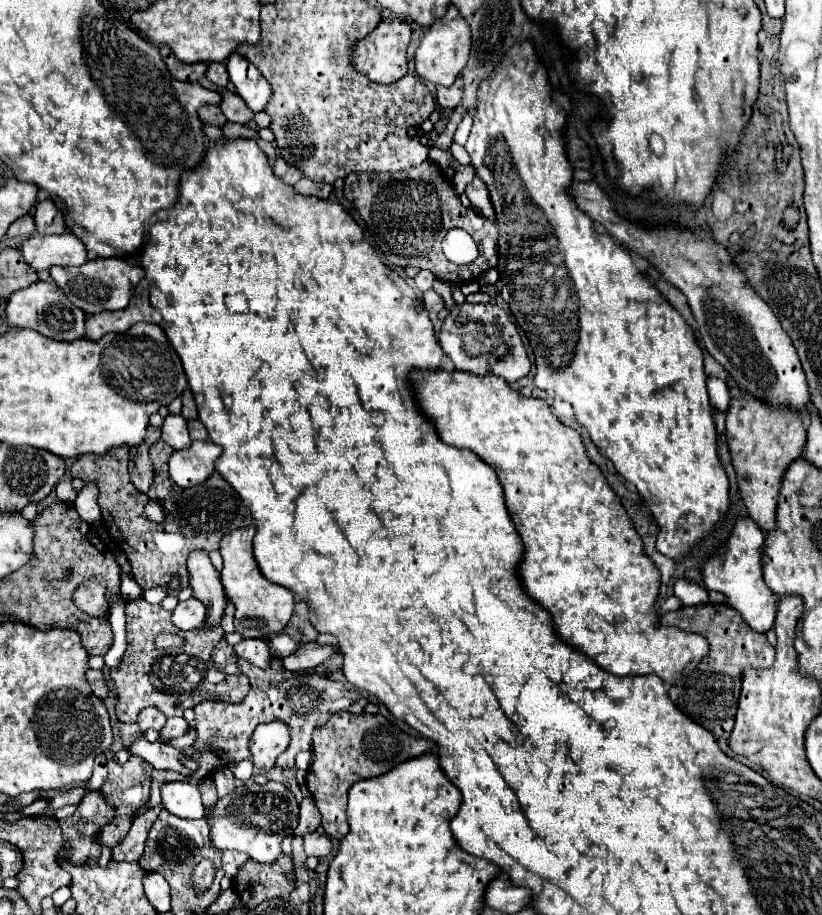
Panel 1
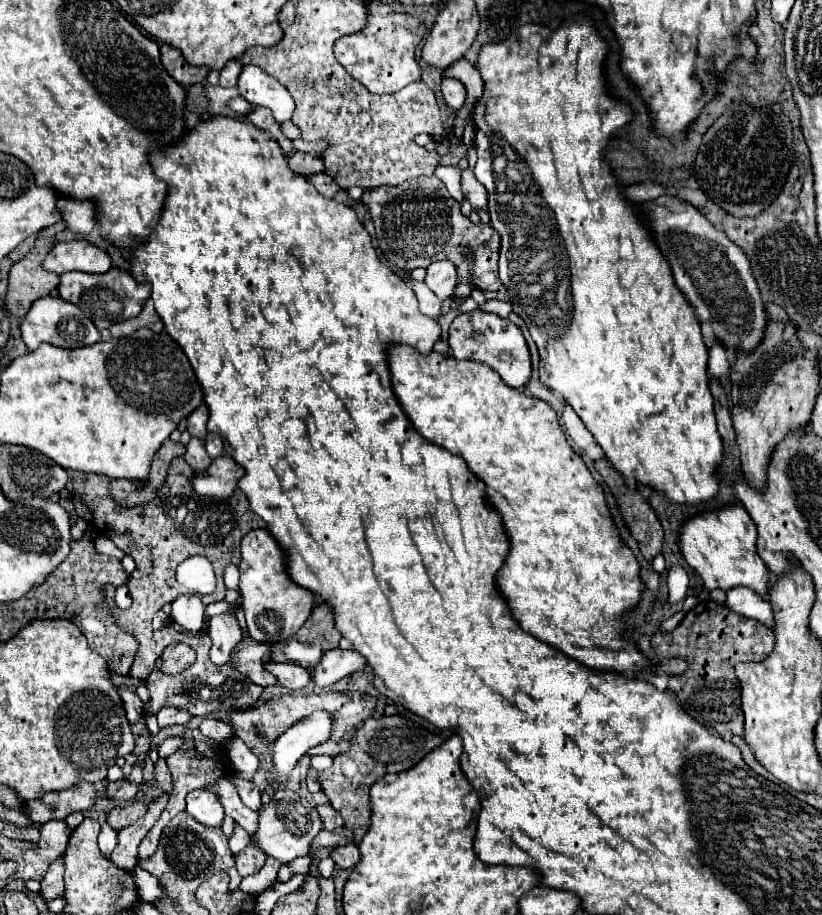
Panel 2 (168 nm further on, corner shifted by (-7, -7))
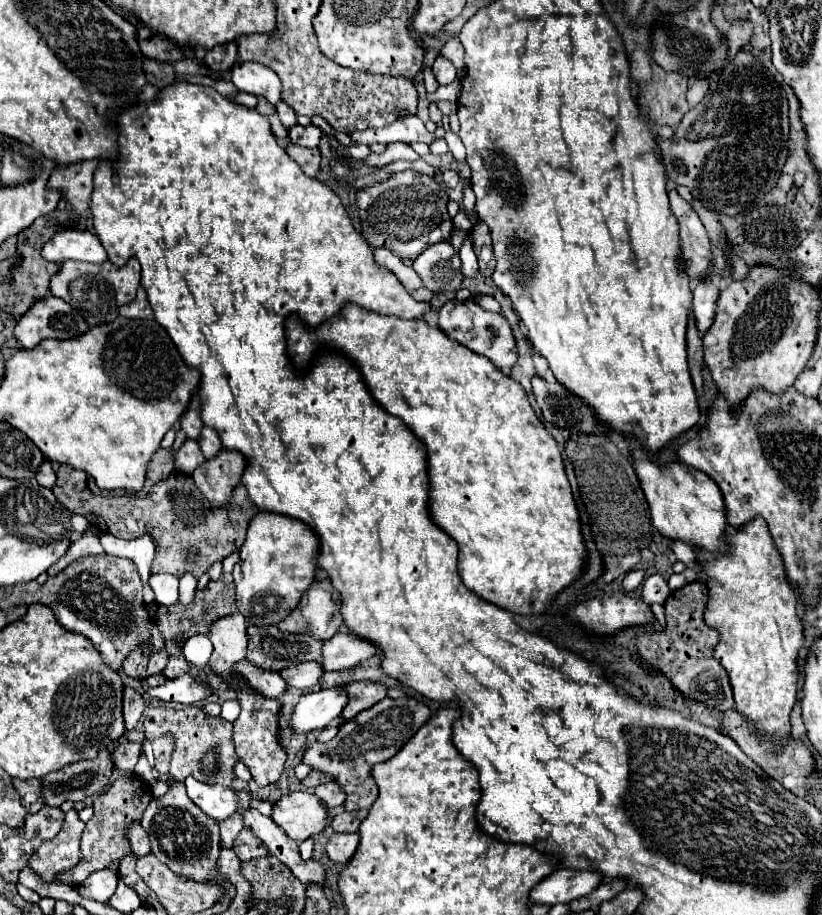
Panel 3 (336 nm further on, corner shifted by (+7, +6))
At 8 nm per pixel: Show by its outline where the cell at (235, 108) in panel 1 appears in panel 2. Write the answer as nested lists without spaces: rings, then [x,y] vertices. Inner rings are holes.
[[[256,105],[256,107],[252,107],[252,109],[246,113],[246,119],[250,119],[250,123],[254,123],[258,129],[270,133],[270,135],[278,141],[278,145],[280,145],[282,151],[292,151],[292,141],[286,139],[286,137],[280,133],[280,123],[274,121],[270,109]]]

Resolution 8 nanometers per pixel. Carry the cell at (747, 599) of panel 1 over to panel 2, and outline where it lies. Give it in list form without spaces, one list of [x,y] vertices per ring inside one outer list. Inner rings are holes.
[[[732,505],[716,513],[702,513],[688,519],[682,525],[680,547],[686,563],[700,573],[708,591],[730,591],[734,587],[748,587],[762,599],[766,599],[770,589],[770,571],[756,553],[756,537],[756,525],[750,519],[748,511],[742,505]]]

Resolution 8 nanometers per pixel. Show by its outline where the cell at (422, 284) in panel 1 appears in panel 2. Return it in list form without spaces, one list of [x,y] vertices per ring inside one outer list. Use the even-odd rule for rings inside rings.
[[[434,261],[426,269],[426,285],[440,297],[452,297],[456,287],[456,267],[450,261]]]

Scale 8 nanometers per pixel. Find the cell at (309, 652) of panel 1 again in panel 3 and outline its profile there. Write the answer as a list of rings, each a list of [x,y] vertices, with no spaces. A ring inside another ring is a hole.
[[[336,634],[324,642],[324,670],[344,670],[368,660],[376,654],[376,646],[372,642],[364,642],[364,638],[356,638],[354,634]]]

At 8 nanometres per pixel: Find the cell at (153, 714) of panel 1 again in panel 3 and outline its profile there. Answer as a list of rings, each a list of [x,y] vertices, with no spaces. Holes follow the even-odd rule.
[[[182,674],[176,680],[170,680],[164,686],[150,688],[148,694],[152,698],[160,698],[166,702],[180,702],[180,704],[202,704],[214,692],[210,692],[204,682],[192,678],[192,674]]]

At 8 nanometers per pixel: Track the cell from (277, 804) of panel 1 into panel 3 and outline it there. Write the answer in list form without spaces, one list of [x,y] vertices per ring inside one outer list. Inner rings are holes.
[[[294,792],[274,804],[272,820],[298,842],[314,838],[328,826],[328,810],[312,792]]]

